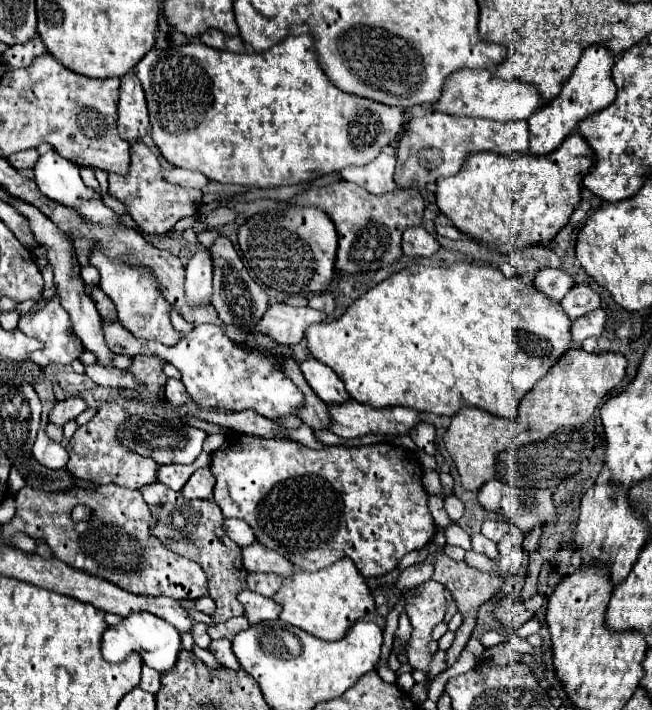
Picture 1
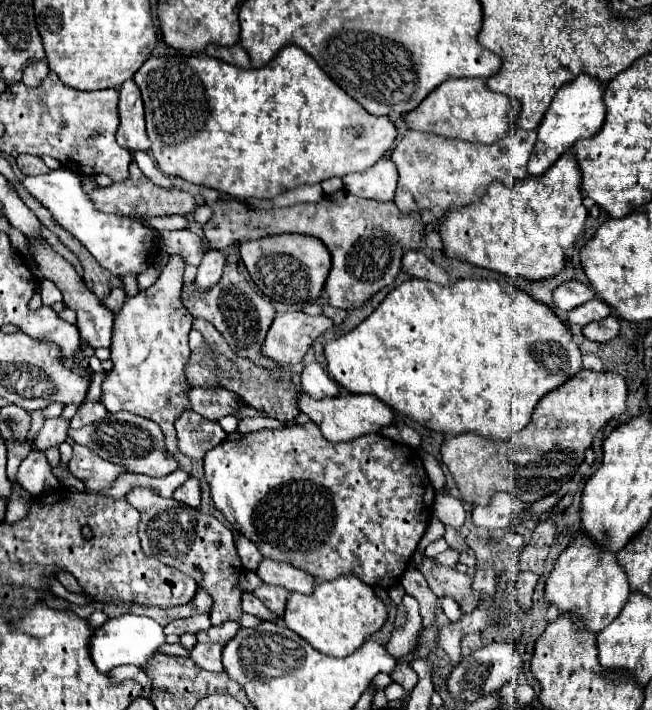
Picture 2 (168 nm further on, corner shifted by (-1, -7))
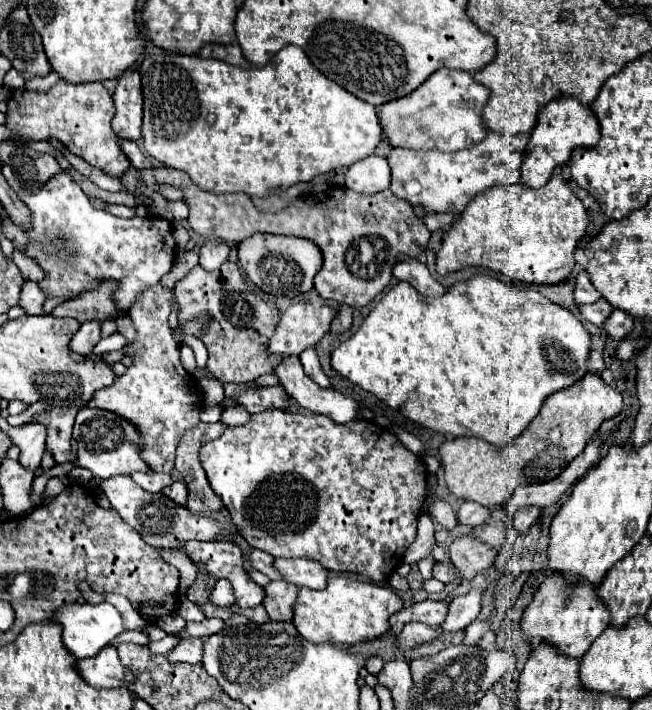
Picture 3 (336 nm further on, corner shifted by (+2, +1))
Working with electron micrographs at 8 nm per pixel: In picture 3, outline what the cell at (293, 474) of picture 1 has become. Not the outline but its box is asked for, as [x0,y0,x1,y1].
[200,410,428,582]

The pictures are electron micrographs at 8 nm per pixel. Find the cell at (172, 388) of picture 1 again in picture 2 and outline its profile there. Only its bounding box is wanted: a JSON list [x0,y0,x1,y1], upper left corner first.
[175,408,227,460]

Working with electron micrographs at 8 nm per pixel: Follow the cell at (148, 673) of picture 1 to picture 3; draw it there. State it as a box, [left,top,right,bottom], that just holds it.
[76,646,134,688]

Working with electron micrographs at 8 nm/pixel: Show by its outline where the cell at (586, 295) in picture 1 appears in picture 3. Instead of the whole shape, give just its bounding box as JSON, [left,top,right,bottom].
[580,298,612,326]

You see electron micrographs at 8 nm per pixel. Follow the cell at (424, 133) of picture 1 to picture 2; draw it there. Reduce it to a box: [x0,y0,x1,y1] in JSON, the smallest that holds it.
[391,128,535,212]

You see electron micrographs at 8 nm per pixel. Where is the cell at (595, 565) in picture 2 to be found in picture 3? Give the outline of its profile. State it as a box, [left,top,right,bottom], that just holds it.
[520,572,606,658]

